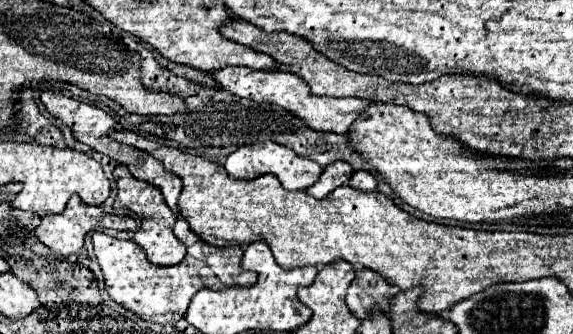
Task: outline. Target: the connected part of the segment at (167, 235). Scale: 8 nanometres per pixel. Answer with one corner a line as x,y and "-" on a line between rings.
117,164
117,168
113,170
113,176
117,182
117,198
113,202
113,208
129,208
141,220
141,226
135,232
133,242
145,250
149,262
153,262
153,264
159,264
159,266
179,264
185,258
185,246
173,234
173,224
177,222
177,214
165,204
161,190
157,190
155,186
151,186
147,182
133,178
129,174
129,170
121,164

